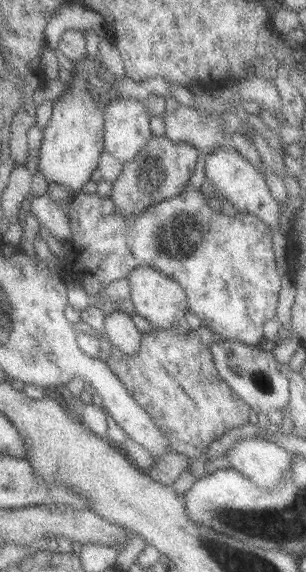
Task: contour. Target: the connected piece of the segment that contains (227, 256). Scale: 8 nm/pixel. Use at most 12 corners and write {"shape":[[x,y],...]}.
{"shape":[[190,182],[125,218],[80,191],[61,272],[93,298],[147,266],[221,340],[264,343],[270,230]]}

